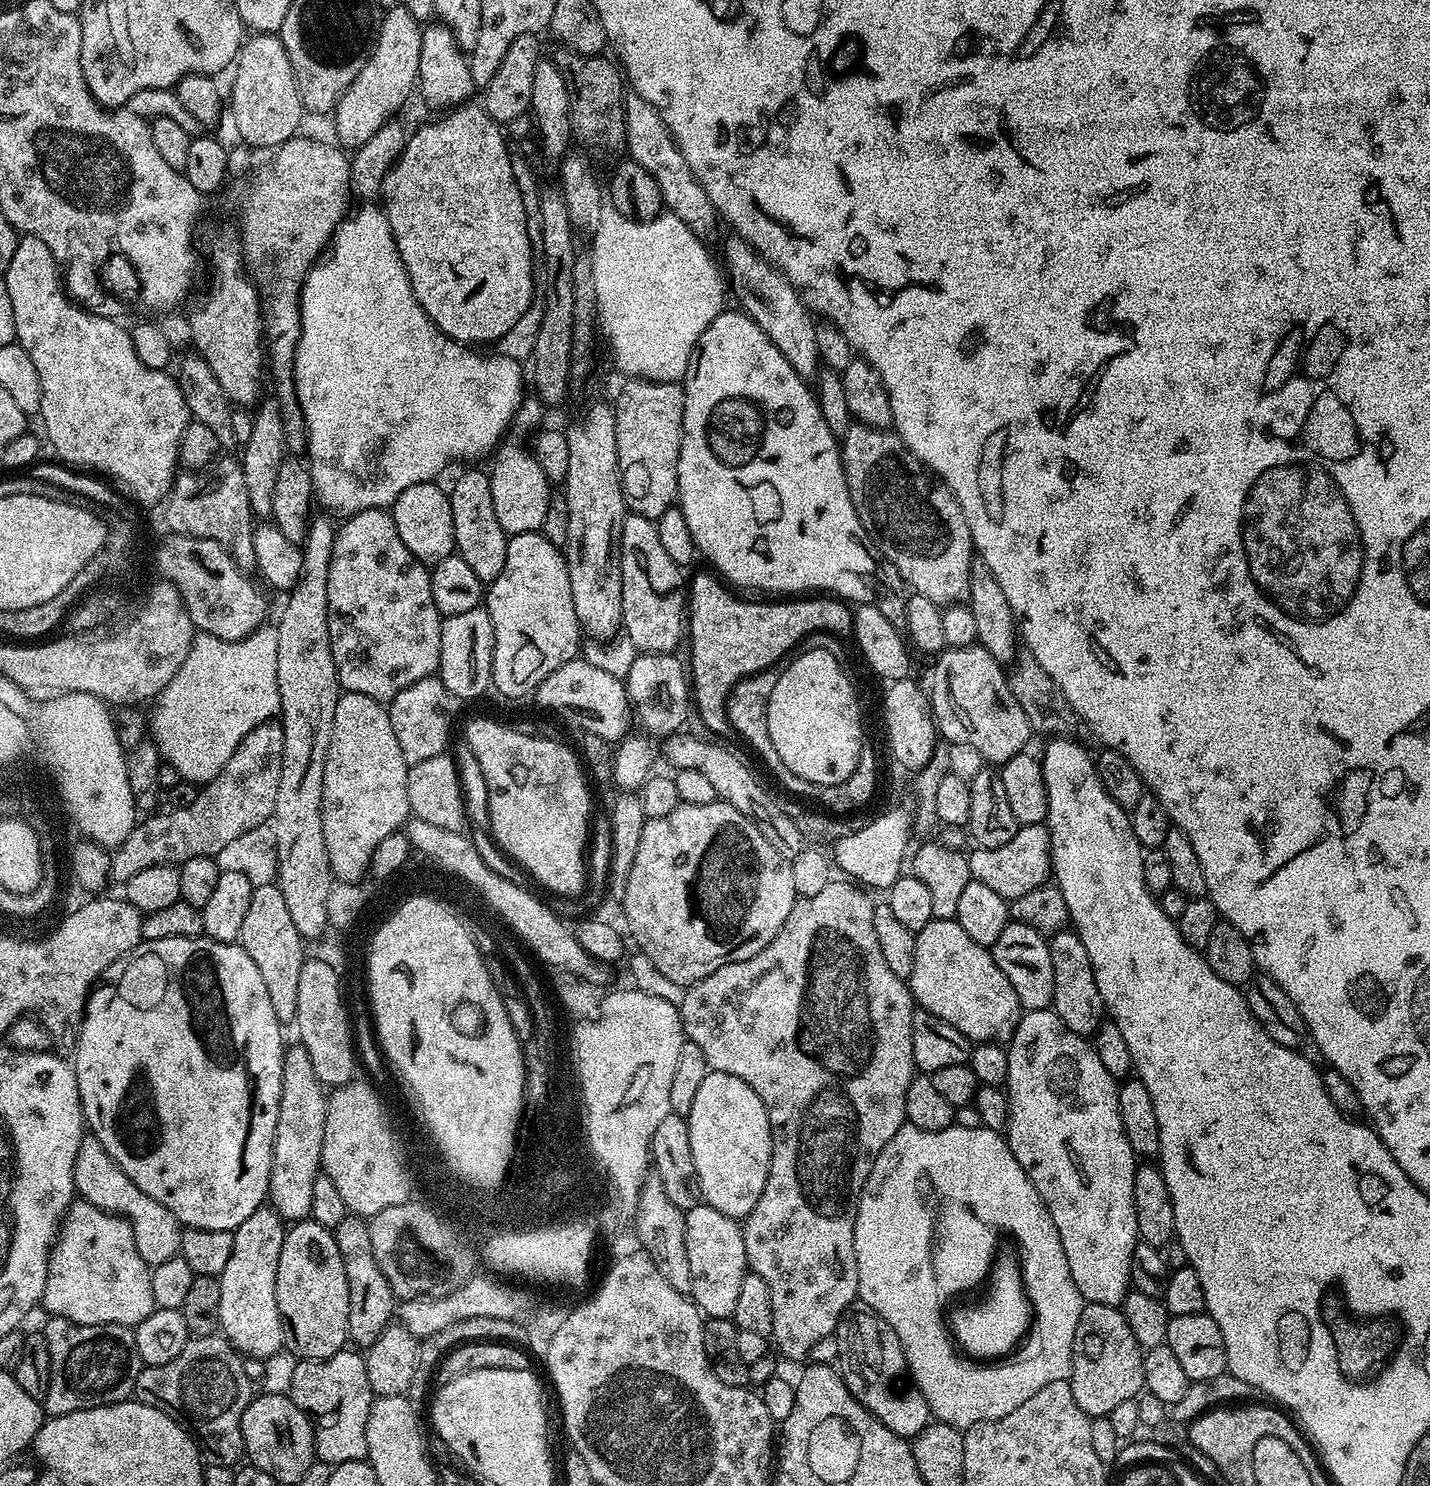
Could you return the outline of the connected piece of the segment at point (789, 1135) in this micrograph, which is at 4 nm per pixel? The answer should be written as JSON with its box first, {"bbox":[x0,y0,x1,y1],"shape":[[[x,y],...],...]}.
{"bbox":[678,878,918,1361],"shape":[[[834,878],[828,883],[826,890],[821,890],[819,894],[799,897],[796,905],[790,910],[790,918],[782,922],[782,930],[774,934],[767,946],[750,958],[718,966],[714,974],[702,978],[697,984],[687,985],[685,992],[688,993],[678,1000],[684,1035],[694,1042],[694,1046],[702,1049],[709,1069],[713,1072],[734,1074],[734,1078],[742,1078],[742,1082],[746,1082],[746,1086],[750,1086],[750,1090],[754,1090],[754,1094],[762,1098],[762,1106],[766,1106],[766,1114],[770,1118],[772,1157],[766,1186],[758,1202],[754,1202],[754,1210],[750,1210],[750,1214],[744,1217],[742,1227],[749,1269],[766,1282],[769,1290],[770,1306],[773,1310],[771,1343],[775,1351],[788,1360],[807,1361],[813,1347],[822,1338],[833,1335],[844,1313],[857,1303],[858,1262],[854,1250],[856,1204],[860,1200],[860,1192],[864,1189],[864,1183],[878,1154],[906,1123],[906,1090],[910,1090],[910,1082],[918,1072],[910,1042],[914,1011],[912,989],[905,980],[898,978],[898,974],[893,974],[889,964],[882,959],[882,950],[878,947],[878,934],[874,934],[874,900],[867,894],[869,895],[863,887],[847,879]]]}

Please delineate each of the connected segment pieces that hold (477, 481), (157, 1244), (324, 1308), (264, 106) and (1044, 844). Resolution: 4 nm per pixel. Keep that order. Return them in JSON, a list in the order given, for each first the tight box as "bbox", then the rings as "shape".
[{"bbox":[450,470,509,586],"shape":[[[468,470],[462,473],[450,487],[450,510],[454,518],[454,538],[456,552],[478,574],[485,586],[492,583],[498,574],[502,574],[502,566],[506,566],[506,546],[509,533],[502,530],[498,522],[498,514],[494,514],[494,494],[490,490],[491,475],[487,471]]]},{"bbox":[74,1135,182,1266],"shape":[[[85,1135],[78,1150],[78,1158],[74,1162],[74,1186],[76,1196],[85,1204],[92,1204],[104,1212],[113,1212],[123,1216],[130,1222],[134,1230],[134,1246],[138,1246],[138,1254],[149,1266],[166,1262],[180,1251],[180,1234],[182,1225],[174,1218],[162,1202],[154,1202],[138,1186],[134,1186],[131,1178],[114,1162],[114,1158],[98,1142],[95,1136]]]},{"bbox":[276,1219,350,1360],"shape":[[[314,1219],[295,1221],[285,1231],[284,1241],[282,1242],[282,1255],[278,1258],[278,1286],[276,1293],[278,1294],[278,1314],[284,1323],[284,1335],[286,1337],[287,1351],[293,1352],[293,1357],[301,1360],[325,1360],[330,1358],[334,1353],[341,1351],[349,1343],[348,1338],[348,1319],[350,1318],[350,1286],[346,1286],[346,1270],[342,1266],[342,1254],[338,1254],[338,1242],[336,1241],[336,1233],[333,1229],[322,1226]]]},{"bbox":[232,34,306,150],"shape":[[[252,34],[240,45],[240,52],[234,61],[236,73],[232,76],[232,124],[236,132],[245,140],[245,145],[253,144],[256,148],[274,150],[287,140],[293,139],[300,128],[300,119],[306,116],[306,109],[298,94],[294,70],[279,35]]]},{"bbox":[967,824,1052,902],"shape":[[[1025,824],[1017,827],[1014,838],[1010,838],[1006,846],[976,846],[967,853],[967,858],[972,879],[990,886],[990,890],[1002,894],[1004,900],[1011,902],[1022,898],[1022,894],[1030,894],[1030,890],[1038,890],[1043,884],[1049,883],[1052,870],[1050,834],[1044,824]]]}]

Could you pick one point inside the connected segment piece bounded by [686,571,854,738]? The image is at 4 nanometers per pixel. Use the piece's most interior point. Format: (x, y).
(731, 639)

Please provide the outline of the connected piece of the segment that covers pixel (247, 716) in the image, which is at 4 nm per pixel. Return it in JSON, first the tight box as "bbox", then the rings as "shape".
{"bbox":[150,626,280,781],"shape":[[[261,626],[244,640],[219,640],[203,634],[193,639],[188,657],[174,674],[168,687],[155,697],[150,720],[150,739],[167,763],[173,764],[185,781],[199,776],[217,776],[230,754],[256,724],[267,724],[280,711],[278,694],[278,630]]]}

